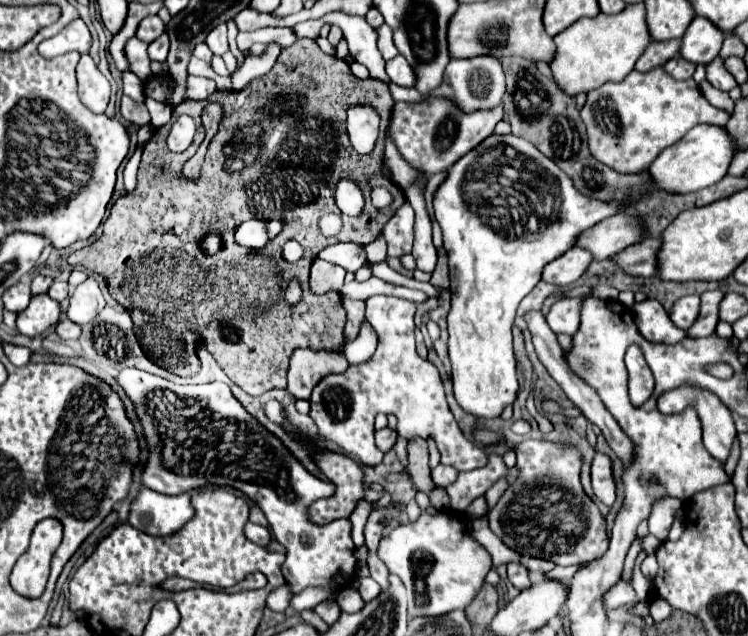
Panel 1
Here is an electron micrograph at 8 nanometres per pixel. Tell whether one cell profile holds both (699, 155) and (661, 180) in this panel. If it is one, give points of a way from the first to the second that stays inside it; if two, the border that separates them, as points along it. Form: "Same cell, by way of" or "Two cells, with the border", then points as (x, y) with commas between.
Same cell, by way of (680, 166)

